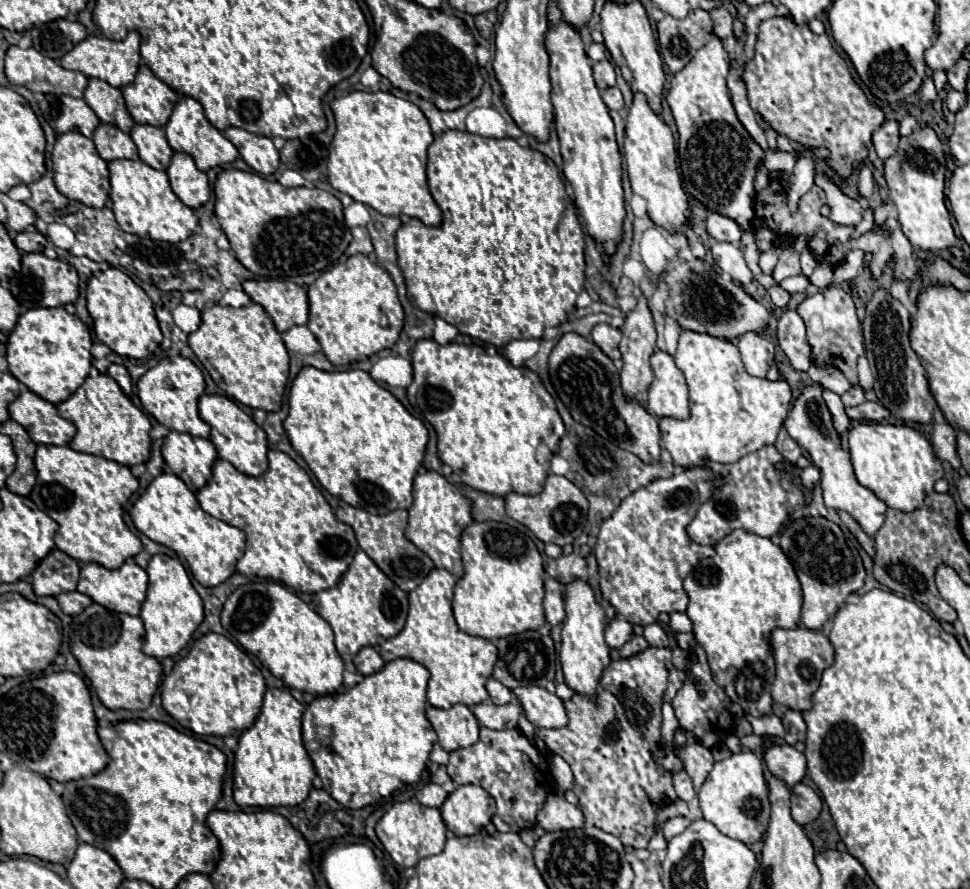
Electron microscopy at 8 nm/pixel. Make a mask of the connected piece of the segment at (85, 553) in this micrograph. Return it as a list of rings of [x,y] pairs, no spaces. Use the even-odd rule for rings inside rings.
[[[40,444],[36,450],[36,458],[34,458],[34,466],[38,472],[38,482],[32,488],[30,500],[48,516],[52,516],[58,522],[58,532],[54,536],[56,546],[66,552],[70,558],[78,560],[78,562],[96,562],[104,568],[116,570],[120,568],[126,558],[136,556],[138,552],[142,552],[142,542],[136,534],[130,532],[130,528],[124,524],[124,510],[122,506],[128,502],[128,498],[138,490],[138,478],[130,472],[128,466],[118,464],[114,460],[106,460],[100,456],[92,456],[92,454],[84,454],[84,452],[76,452],[70,446],[44,446]]]

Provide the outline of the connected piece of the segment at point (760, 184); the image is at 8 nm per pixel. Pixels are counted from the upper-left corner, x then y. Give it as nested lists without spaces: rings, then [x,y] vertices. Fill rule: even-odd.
[[[760,164],[758,166],[758,172],[756,172],[756,176],[754,176],[754,190],[756,192],[760,192],[760,190],[764,190],[766,186],[768,186],[768,182],[770,182],[770,176],[768,176],[770,172],[768,172],[768,168],[764,166],[764,164]]]

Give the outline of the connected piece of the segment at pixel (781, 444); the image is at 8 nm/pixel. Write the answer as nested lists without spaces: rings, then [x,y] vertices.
[[[782,426],[782,430],[780,430],[780,434],[778,434],[778,440],[776,440],[776,444],[774,444],[778,450],[780,450],[780,454],[788,460],[788,462],[792,462],[792,464],[796,464],[796,460],[802,456],[802,448],[796,444],[796,440],[786,432],[786,428]]]

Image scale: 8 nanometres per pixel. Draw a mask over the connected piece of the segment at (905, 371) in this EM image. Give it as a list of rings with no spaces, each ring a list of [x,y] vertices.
[[[878,288],[864,308],[862,334],[866,346],[866,358],[872,362],[874,372],[874,390],[878,400],[898,418],[912,424],[926,424],[932,420],[932,412],[936,408],[934,396],[928,386],[926,370],[922,368],[916,352],[910,346],[910,330],[912,330],[912,312],[886,288]]]

